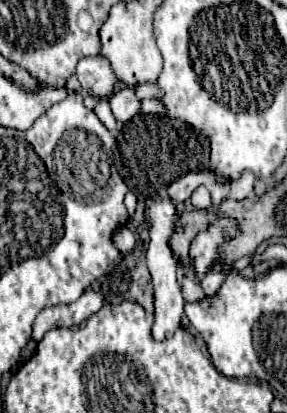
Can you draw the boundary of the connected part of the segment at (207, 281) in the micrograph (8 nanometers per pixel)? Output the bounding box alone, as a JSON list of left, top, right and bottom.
[201,271,224,297]

